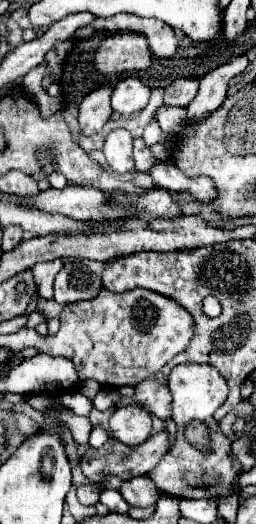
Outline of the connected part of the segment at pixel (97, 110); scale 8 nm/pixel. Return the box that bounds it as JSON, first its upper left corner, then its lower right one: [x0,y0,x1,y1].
[78,85,114,135]

